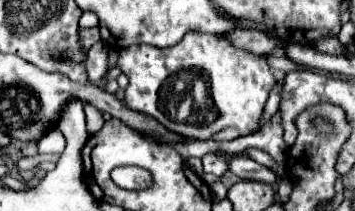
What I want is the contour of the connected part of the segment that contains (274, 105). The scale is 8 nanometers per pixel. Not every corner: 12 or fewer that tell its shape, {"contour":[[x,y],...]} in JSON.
{"contour":[[280,84],[271,89],[259,123],[262,129],[279,109]]}

